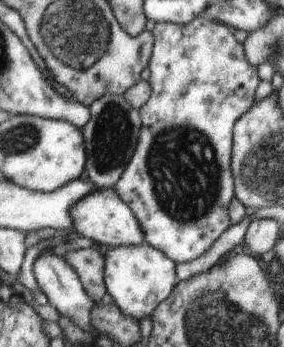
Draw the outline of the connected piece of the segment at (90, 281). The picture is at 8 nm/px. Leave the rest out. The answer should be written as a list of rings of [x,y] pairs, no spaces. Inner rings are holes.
[[[84,248],[66,253],[63,257],[80,275],[86,293],[89,293],[95,302],[101,303],[107,292],[104,279],[104,255],[98,249]]]

